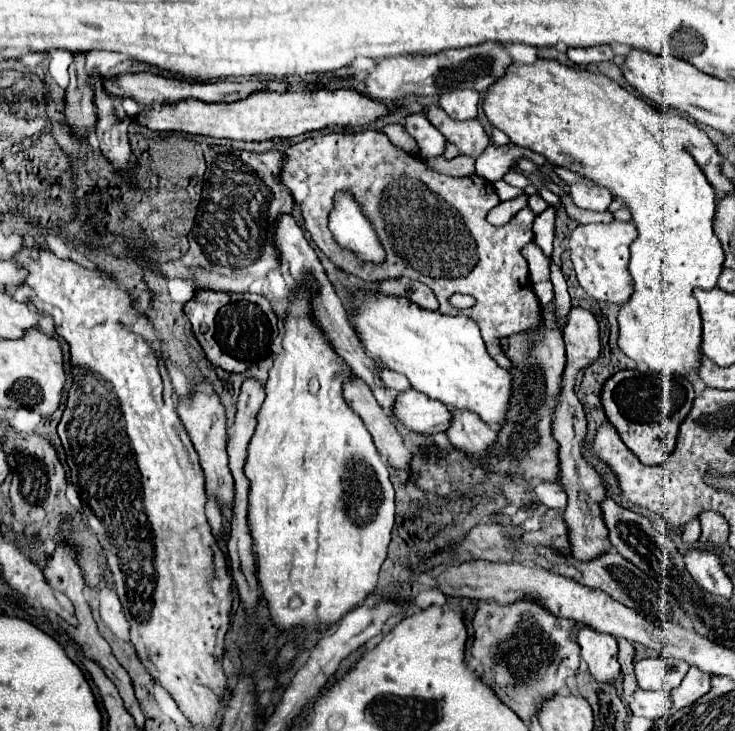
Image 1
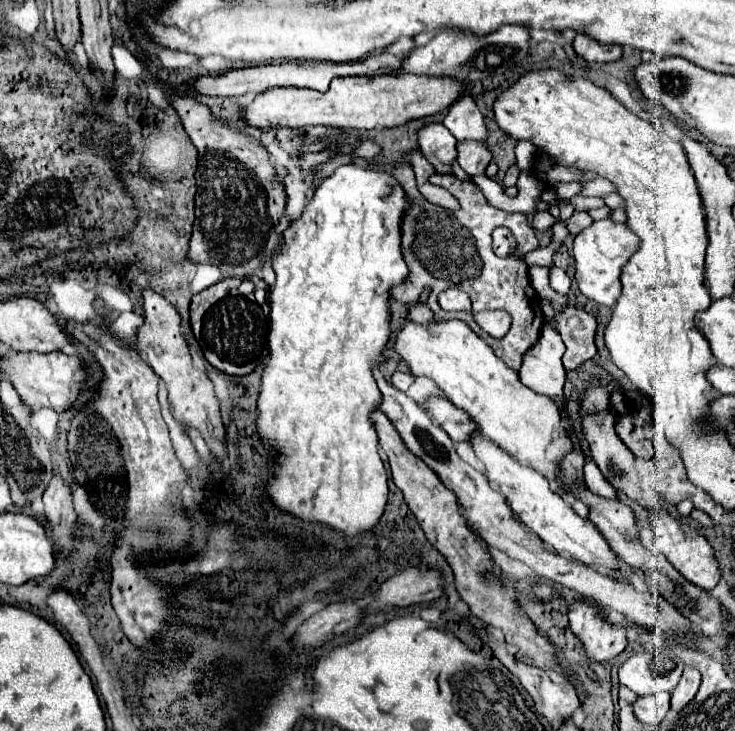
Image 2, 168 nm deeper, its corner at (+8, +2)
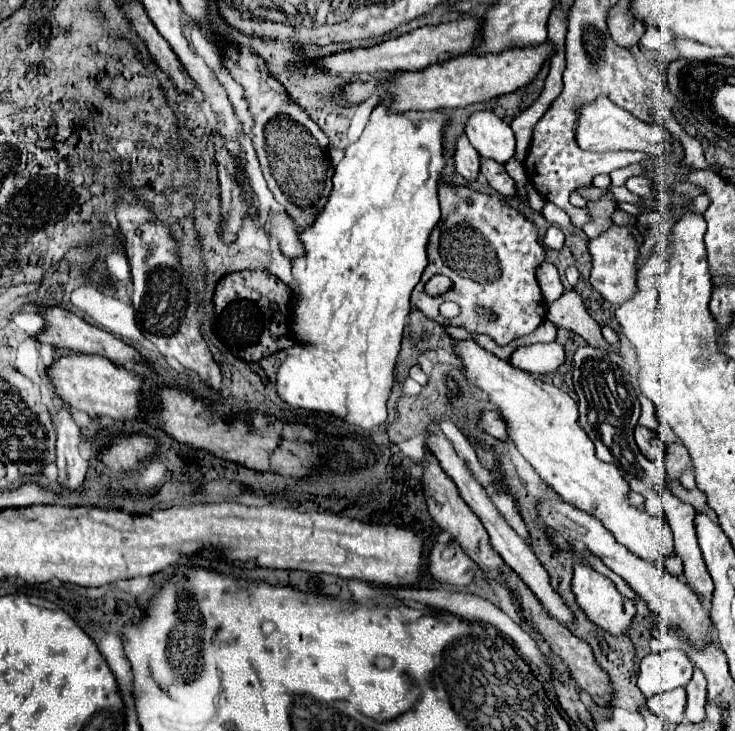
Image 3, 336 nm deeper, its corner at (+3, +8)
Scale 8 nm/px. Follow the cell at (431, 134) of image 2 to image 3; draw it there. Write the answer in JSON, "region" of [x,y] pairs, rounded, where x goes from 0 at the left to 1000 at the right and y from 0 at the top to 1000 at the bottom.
{"region":[[[627,186],[624,194],[622,194],[619,230],[622,230],[622,235],[624,235],[635,249],[646,249],[646,246],[652,244],[652,235],[654,235],[652,211],[649,211],[646,202],[638,197],[635,186]]]}

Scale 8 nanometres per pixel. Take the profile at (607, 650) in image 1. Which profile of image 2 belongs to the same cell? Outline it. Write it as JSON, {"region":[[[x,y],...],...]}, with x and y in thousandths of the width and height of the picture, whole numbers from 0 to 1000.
{"region":[[[778,824],[776,832],[776,862],[795,881],[797,897],[803,903],[830,906],[852,886],[852,862],[819,848],[814,843],[814,829],[800,824]]]}

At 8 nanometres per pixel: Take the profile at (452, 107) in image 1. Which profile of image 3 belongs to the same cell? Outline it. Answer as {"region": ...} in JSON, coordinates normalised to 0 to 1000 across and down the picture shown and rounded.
{"region":[[[646,153],[635,167],[633,183],[657,216],[690,224],[701,213],[701,183],[671,153]]]}

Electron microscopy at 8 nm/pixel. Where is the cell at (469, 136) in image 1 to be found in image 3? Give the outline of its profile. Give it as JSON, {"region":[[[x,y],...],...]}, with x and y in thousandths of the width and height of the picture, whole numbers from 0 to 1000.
{"region":[[[654,216],[654,238],[663,244],[665,254],[671,260],[676,260],[679,265],[695,271],[701,268],[701,246],[687,235],[687,230],[682,224],[676,224],[673,219],[663,219]]]}

